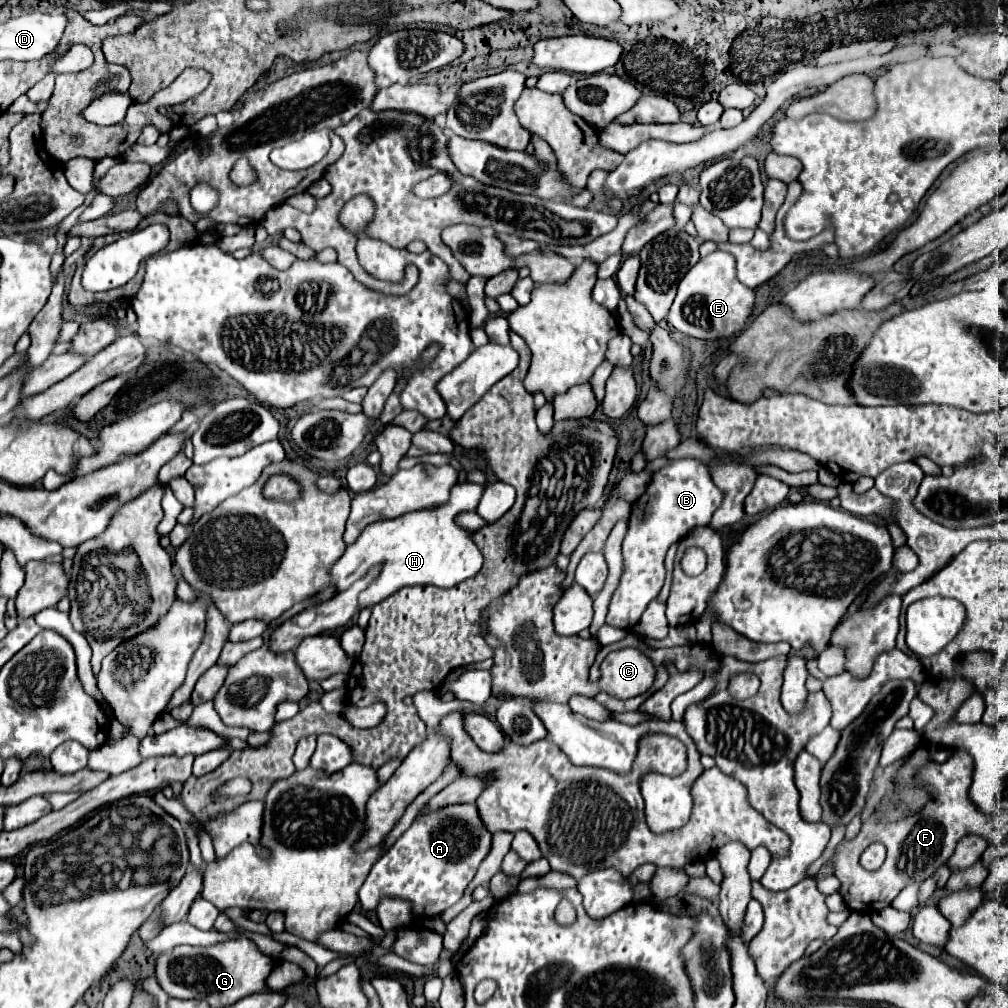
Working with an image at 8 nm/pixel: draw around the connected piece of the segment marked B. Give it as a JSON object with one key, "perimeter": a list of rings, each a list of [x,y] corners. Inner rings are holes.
{"perimeter":[[[672,459],[666,467],[654,473],[646,493],[632,505],[628,533],[622,543],[622,577],[612,595],[606,623],[626,629],[640,621],[640,615],[664,585],[664,555],[672,543],[680,541],[692,527],[708,525],[714,511],[720,507],[720,489],[712,483],[704,463],[696,459]]]}

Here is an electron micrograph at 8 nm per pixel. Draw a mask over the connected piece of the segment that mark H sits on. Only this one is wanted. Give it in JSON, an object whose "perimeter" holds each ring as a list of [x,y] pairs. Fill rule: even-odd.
{"perimeter":[[[458,483],[450,501],[444,507],[430,511],[414,511],[404,517],[370,523],[356,543],[352,543],[338,563],[330,569],[330,585],[336,587],[336,595],[346,591],[354,581],[362,579],[368,569],[380,565],[380,573],[374,581],[358,595],[358,607],[374,607],[392,593],[410,585],[436,585],[436,587],[454,587],[464,579],[476,575],[482,567],[482,555],[470,539],[470,531],[460,529],[454,517],[462,511],[474,511],[482,497],[484,487],[478,483]]]}

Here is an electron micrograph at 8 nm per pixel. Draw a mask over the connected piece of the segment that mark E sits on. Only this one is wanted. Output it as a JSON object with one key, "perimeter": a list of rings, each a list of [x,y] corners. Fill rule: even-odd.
{"perimeter":[[[714,251],[700,259],[680,281],[678,295],[668,313],[668,323],[690,337],[722,339],[740,333],[754,307],[754,291],[736,279],[736,261],[724,253]]]}

